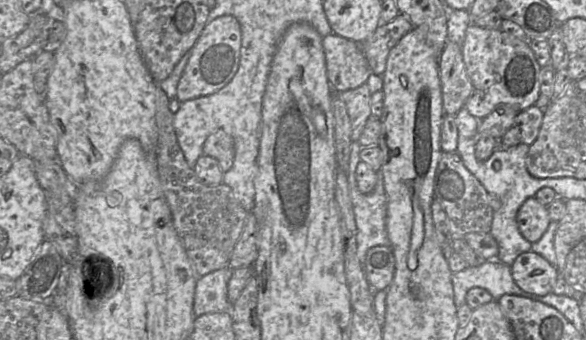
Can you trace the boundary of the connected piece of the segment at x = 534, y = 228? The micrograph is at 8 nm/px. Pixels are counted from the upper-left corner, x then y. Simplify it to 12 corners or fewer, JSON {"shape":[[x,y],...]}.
{"shape":[[534,196],[523,202],[516,222],[534,243],[551,220],[548,208]]}

